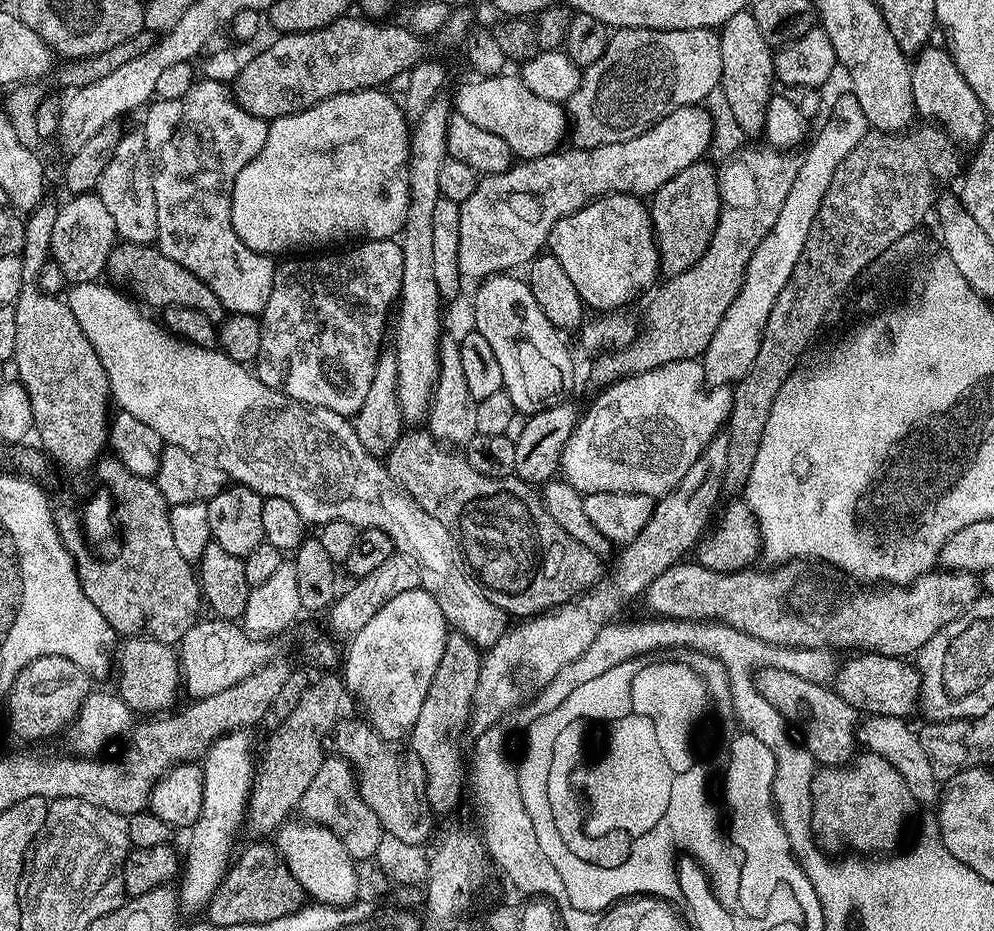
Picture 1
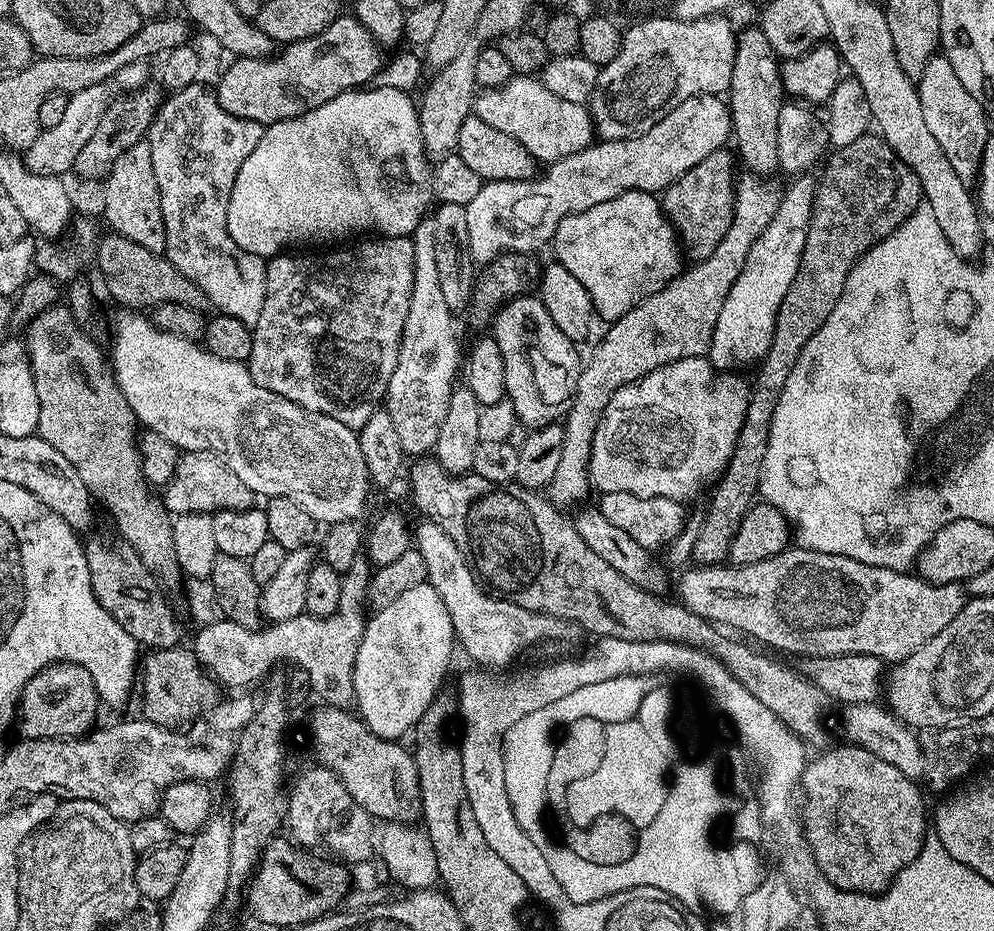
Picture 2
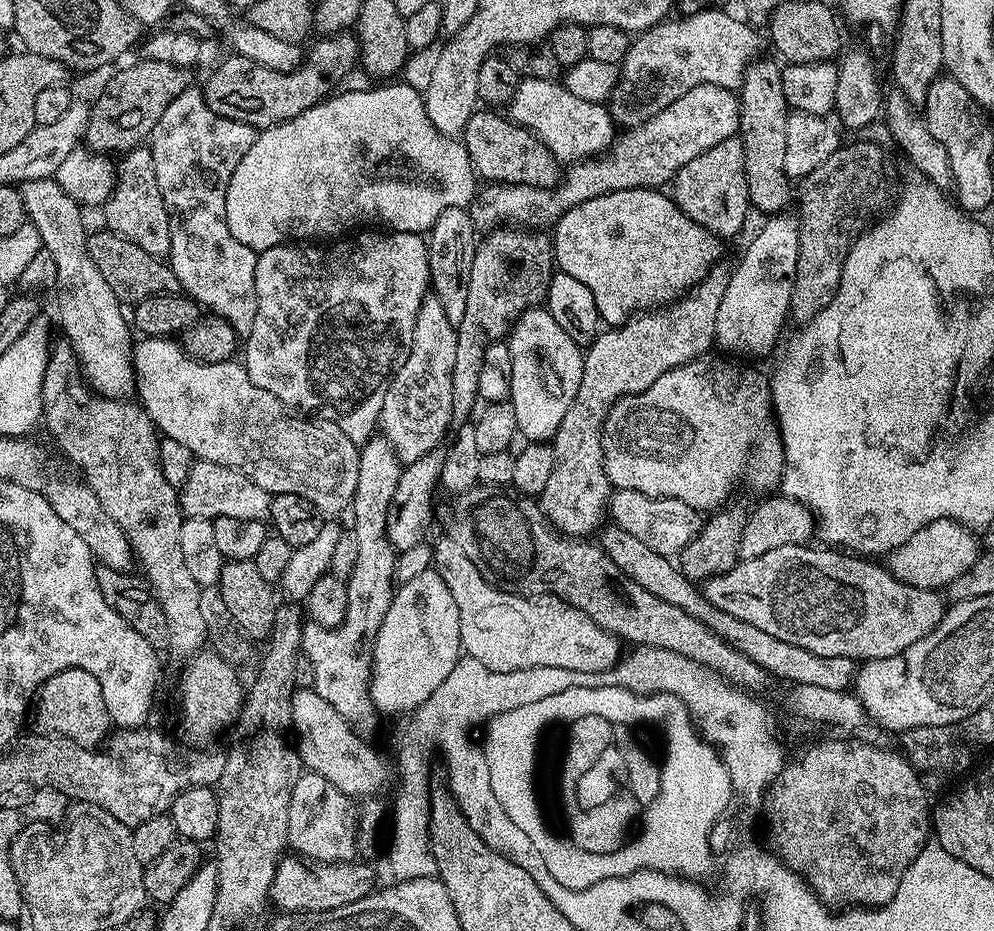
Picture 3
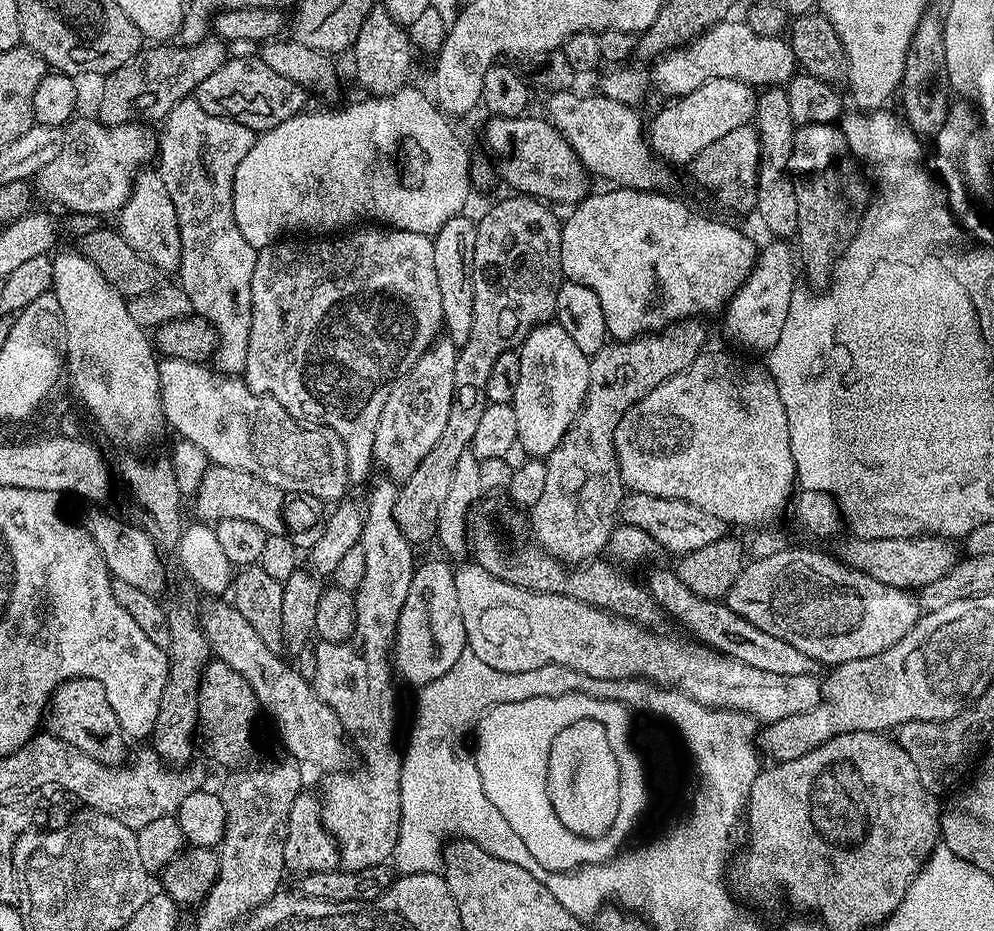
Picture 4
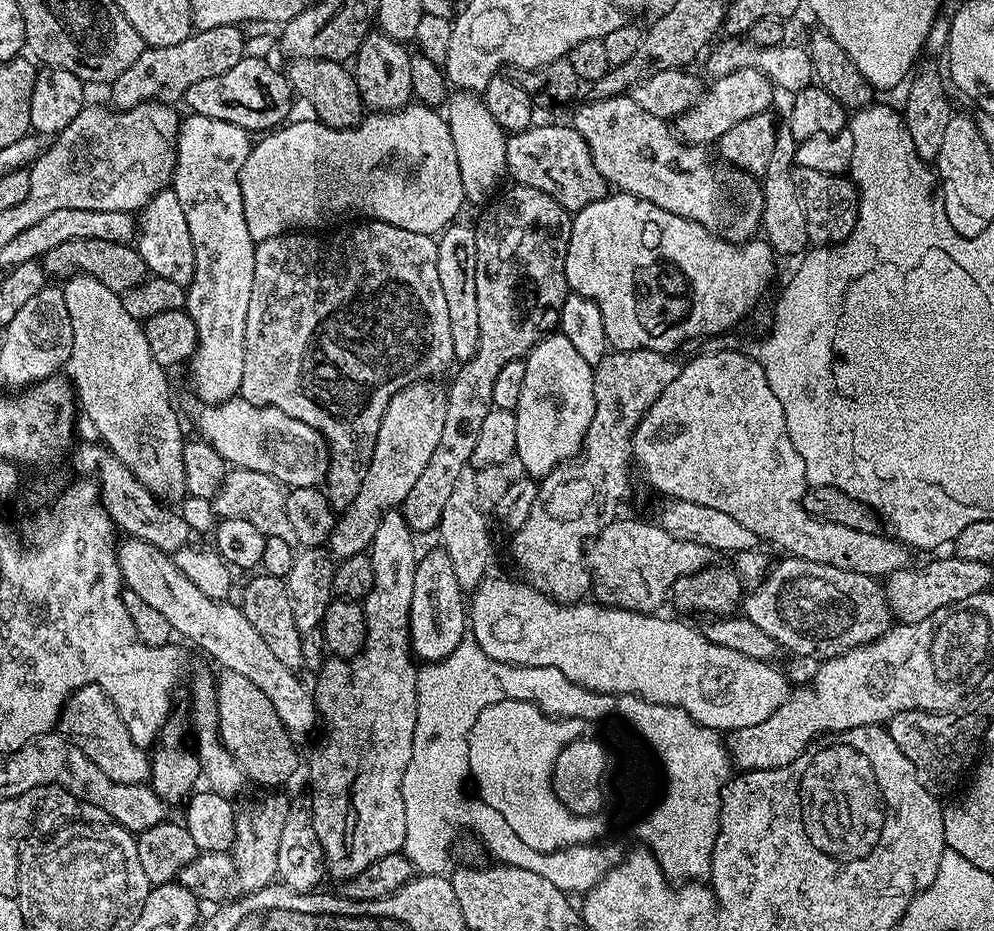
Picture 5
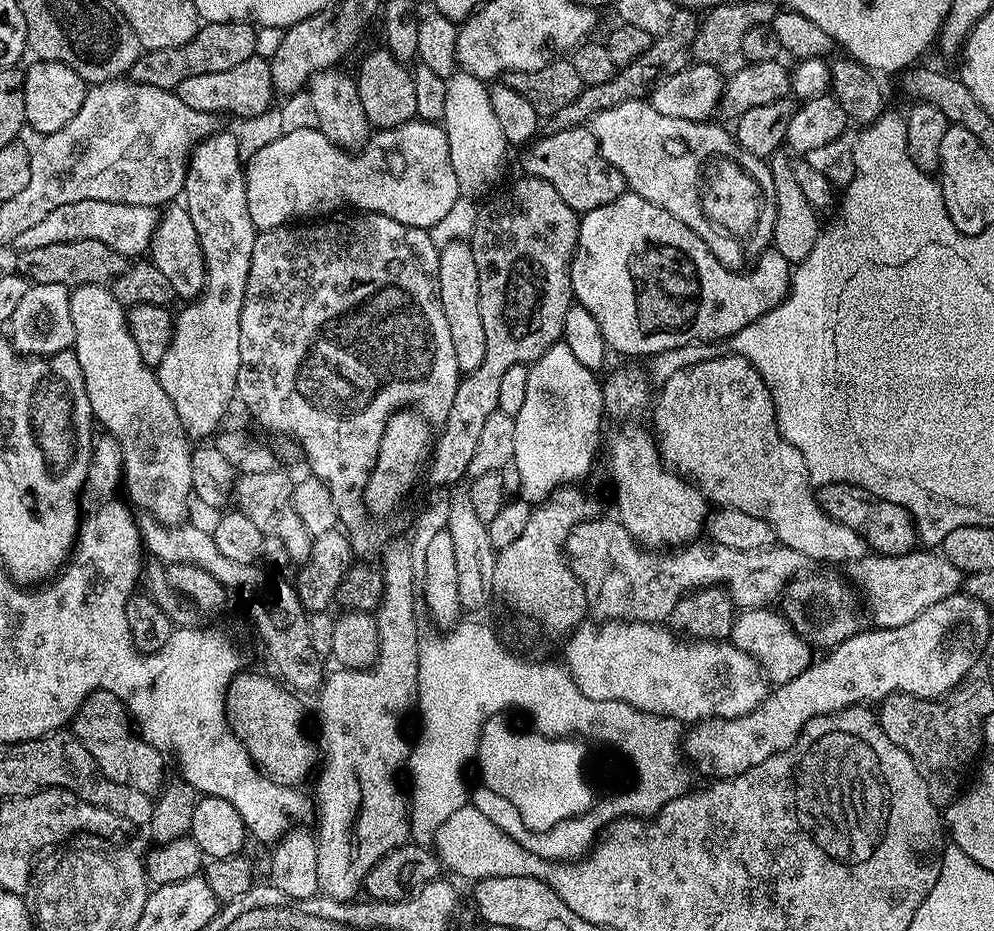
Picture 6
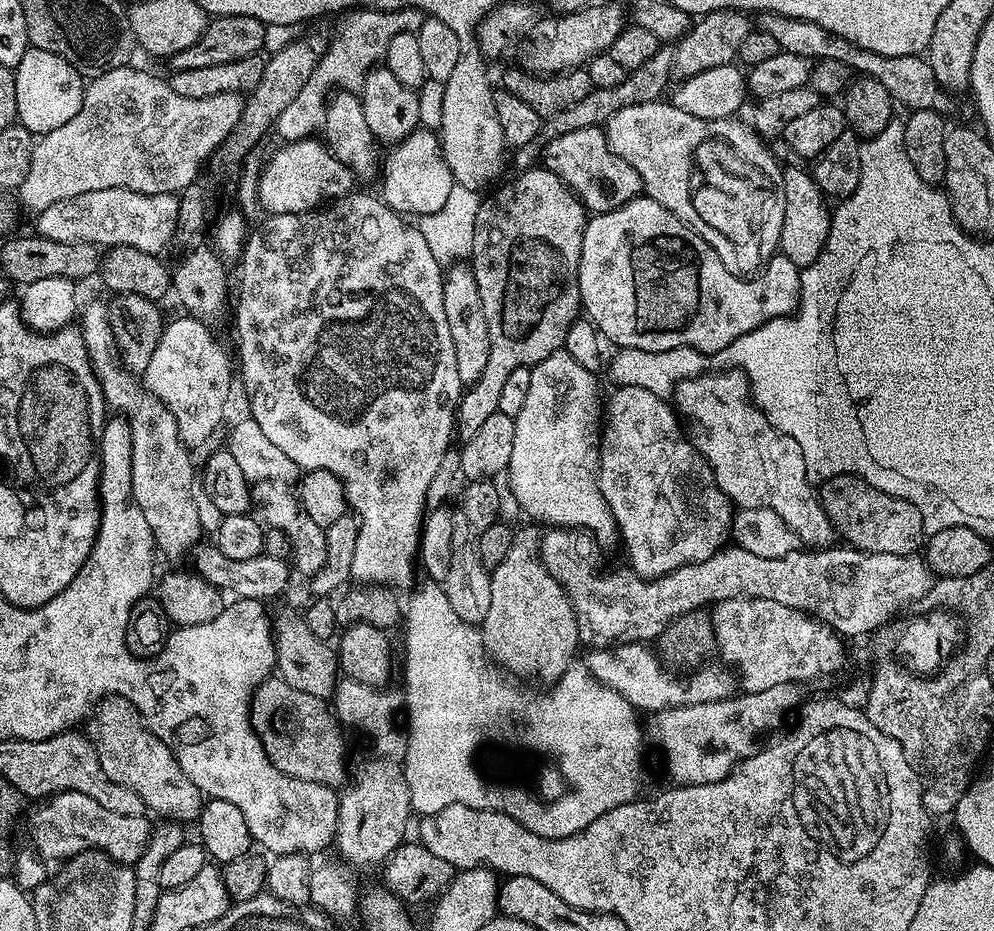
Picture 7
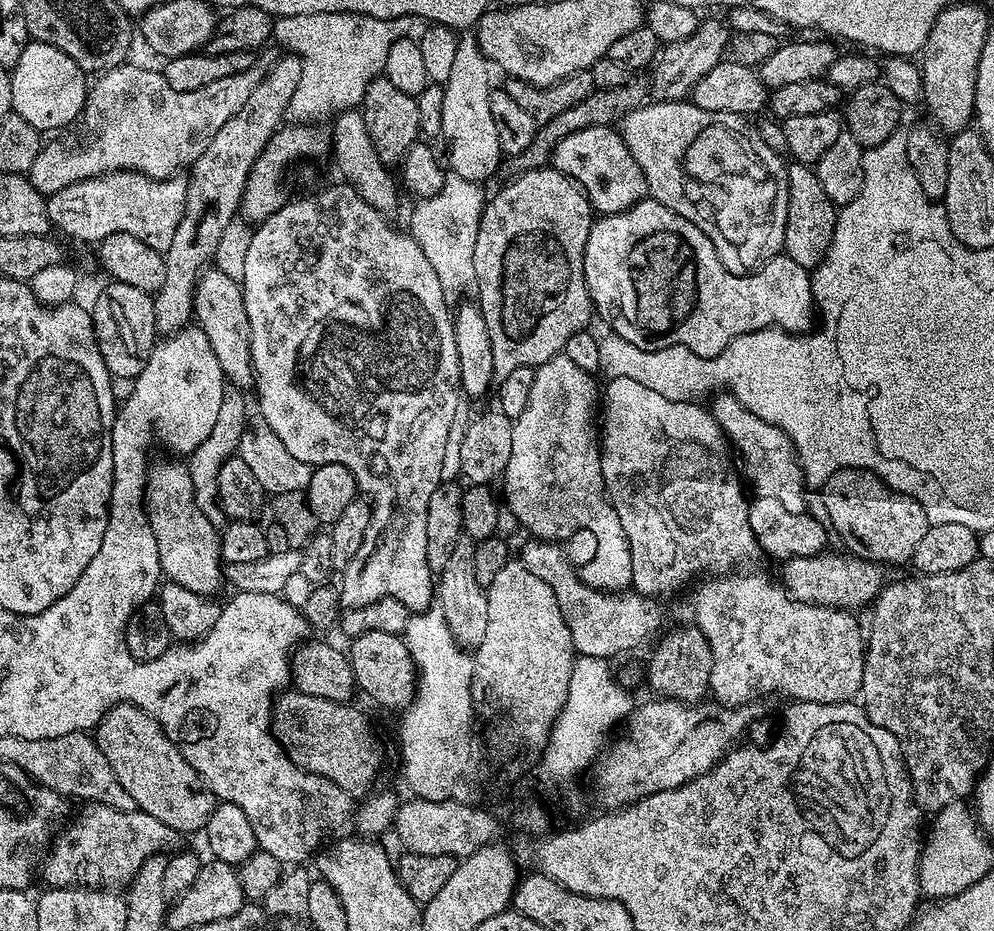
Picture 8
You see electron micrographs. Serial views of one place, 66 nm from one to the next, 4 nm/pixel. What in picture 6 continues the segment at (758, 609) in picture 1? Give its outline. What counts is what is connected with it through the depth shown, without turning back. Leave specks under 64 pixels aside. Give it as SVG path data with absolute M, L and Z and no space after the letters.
M801 575L784 589L782 615L791 624L792 629L809 644L813 646L825 644L825 649L831 650L837 644L846 642L846 638L850 638L855 632L861 631L860 612L862 616L862 608L851 583L843 579L840 581L836 576L808 575Z

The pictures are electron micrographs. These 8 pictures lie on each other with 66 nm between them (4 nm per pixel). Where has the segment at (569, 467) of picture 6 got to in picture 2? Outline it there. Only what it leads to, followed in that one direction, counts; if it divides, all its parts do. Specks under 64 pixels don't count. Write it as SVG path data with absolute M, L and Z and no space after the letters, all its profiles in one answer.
M536 294L514 296L504 301L491 321L490 332L496 337L498 350L502 350L502 362L506 362L506 399L514 406L519 423L529 429L557 423L565 415L566 405L576 393L576 379L582 367L582 356L576 353L577 345L566 338L558 326L554 326L554 318L546 314L546 306Z

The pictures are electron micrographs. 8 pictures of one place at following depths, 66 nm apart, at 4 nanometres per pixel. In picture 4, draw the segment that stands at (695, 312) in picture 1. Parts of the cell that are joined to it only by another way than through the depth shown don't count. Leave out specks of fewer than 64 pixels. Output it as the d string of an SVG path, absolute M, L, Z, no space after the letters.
M687 318L655 334L609 342L589 359L590 386L584 405L565 434L563 442L546 457L546 486L542 489L538 502L530 510L530 532L535 543L561 564L580 566L599 557L607 549L608 540L618 526L620 504L626 495L624 480L616 461L614 430L630 405L646 398L646 394L650 394L654 386L662 386L662 382L666 382L674 374L682 374L682 370L686 370L686 366L690 366L690 362L694 362L694 358L705 351L707 344L704 343L708 340L708 332L699 322L699 319Z

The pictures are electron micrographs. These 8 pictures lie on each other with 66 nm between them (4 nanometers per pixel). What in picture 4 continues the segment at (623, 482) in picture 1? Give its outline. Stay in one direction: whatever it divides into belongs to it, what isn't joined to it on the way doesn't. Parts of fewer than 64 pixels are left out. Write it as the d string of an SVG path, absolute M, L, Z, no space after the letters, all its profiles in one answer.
M711 350L701 352L698 358L694 358L694 362L690 362L690 366L686 366L686 370L682 370L682 374L674 374L666 382L662 382L662 386L654 386L654 390L650 390L646 398L630 405L614 430L614 450L625 489L658 498L690 502L698 506L698 510L714 514L714 518L723 520L728 526L741 524L744 528L756 530L761 526L771 525L768 524L771 520L778 519L783 512L786 512L797 487L794 454L790 454L790 426L786 422L786 406L782 406L782 397L778 394L774 378L763 363L751 364L750 361L739 360L728 352L711 352Z

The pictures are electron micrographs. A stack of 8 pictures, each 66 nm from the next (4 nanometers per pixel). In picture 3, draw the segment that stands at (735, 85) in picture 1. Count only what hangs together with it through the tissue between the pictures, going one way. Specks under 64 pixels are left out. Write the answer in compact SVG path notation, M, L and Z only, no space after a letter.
M757 58L744 69L744 81L738 89L740 98L740 131L738 133L744 157L748 198L753 209L763 214L780 214L785 211L788 199L793 199L794 188L784 169L786 154L786 122L789 107L786 94L782 94L781 65L775 59Z

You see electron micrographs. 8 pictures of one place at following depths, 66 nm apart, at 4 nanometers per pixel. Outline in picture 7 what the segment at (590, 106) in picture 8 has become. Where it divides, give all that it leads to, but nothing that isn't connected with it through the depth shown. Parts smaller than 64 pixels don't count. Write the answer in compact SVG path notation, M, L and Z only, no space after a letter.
M662 46L654 54L654 58L650 58L650 62L631 69L627 73L625 81L619 83L618 86L607 87L606 89L593 88L590 94L586 94L586 98L582 98L582 102L578 102L558 114L547 117L540 125L540 133L534 138L530 138L530 142L526 142L526 146L515 149L513 156L516 157L513 160L511 157L511 166L513 164L516 170L535 168L544 155L544 146L549 144L554 138L558 138L562 134L570 134L570 130L595 128L603 125L614 114L618 114L618 110L622 110L626 106L645 104L646 102L654 102L661 99L665 95L663 92L664 87L668 84L668 79L673 79L673 76L672 48Z

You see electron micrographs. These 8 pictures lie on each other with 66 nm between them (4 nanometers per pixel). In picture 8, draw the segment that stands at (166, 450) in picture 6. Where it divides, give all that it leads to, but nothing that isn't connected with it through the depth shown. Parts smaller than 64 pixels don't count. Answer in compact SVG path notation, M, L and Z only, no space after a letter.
M171 458L160 468L160 473L151 477L146 489L146 507L148 509L148 521L150 530L158 538L158 558L160 559L160 571L171 583L186 586L186 590L194 590L198 594L212 598L217 594L220 583L225 583L225 565L220 556L220 532L217 525L208 517L206 512L198 506L194 482L190 478L190 470L187 463L179 459Z

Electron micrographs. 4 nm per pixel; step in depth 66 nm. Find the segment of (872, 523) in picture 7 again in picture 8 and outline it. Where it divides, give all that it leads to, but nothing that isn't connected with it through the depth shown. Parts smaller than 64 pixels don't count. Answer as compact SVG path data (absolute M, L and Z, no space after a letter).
M865 468L838 470L824 483L822 495L831 531L840 535L841 542L848 547L845 549L859 560L873 560L885 566L907 565L930 526L926 510L922 510L918 501L894 491L882 478Z

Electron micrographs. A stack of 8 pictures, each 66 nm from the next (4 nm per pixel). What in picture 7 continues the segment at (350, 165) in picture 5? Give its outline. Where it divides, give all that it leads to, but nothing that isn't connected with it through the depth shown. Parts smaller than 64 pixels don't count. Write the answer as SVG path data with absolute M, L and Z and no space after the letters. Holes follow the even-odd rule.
M417 130L402 142L391 145L382 160L379 184L378 192L384 203L405 217L419 218L434 214L434 210L442 210L454 181L450 166L443 156L439 135L435 131ZM305 138L285 143L272 157L267 157L260 174L260 185L258 186L258 199L265 213L298 214L327 205L337 200L340 196L346 196L353 191L354 177L352 172L319 139Z

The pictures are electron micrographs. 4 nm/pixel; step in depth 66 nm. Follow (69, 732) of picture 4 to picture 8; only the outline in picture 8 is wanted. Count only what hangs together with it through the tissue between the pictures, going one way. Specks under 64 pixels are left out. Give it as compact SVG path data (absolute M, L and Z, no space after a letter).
M115 704L96 725L94 739L139 811L166 822L177 834L203 829L217 806L216 796L153 716L133 704Z

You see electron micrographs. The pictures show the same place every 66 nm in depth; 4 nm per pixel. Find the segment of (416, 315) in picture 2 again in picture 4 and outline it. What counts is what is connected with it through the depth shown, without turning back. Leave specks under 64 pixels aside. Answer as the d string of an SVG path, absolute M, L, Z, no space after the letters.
M440 338L425 350L422 358L388 388L388 397L376 427L376 441L372 447L375 463L384 467L385 477L403 482L418 470L418 462L434 450L434 442L450 418L450 402L454 394L454 362L457 345L447 338Z

